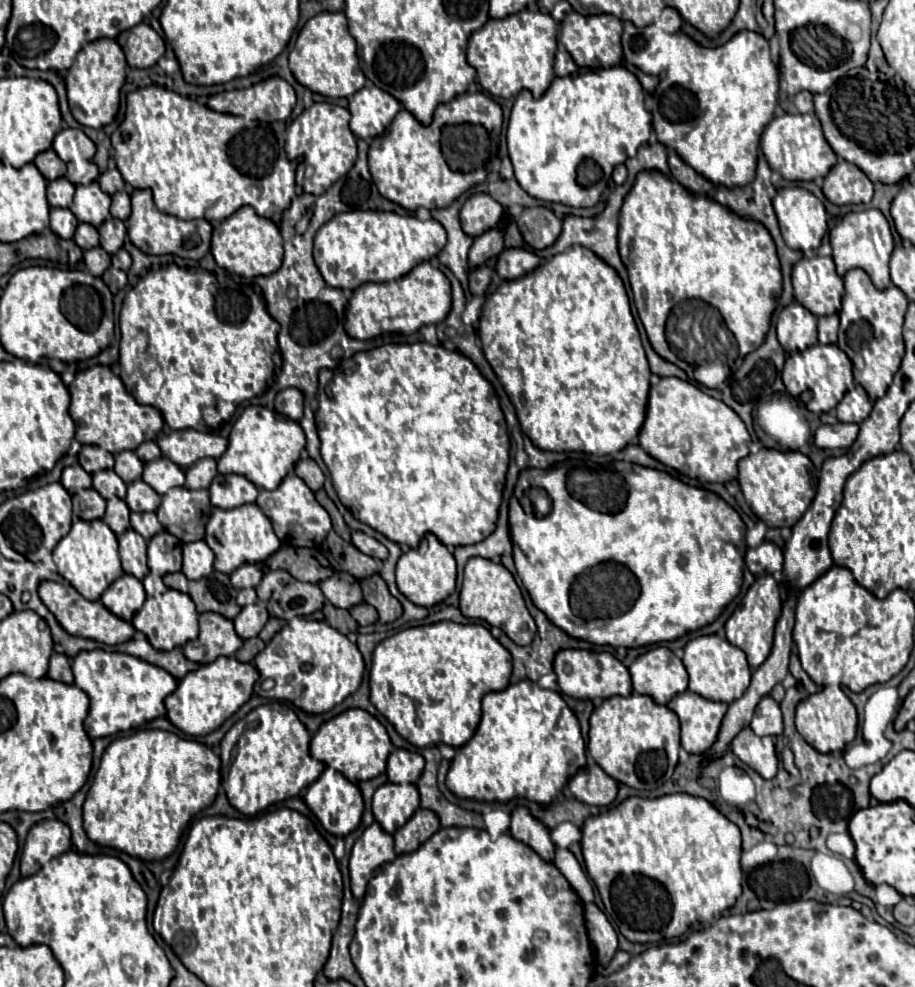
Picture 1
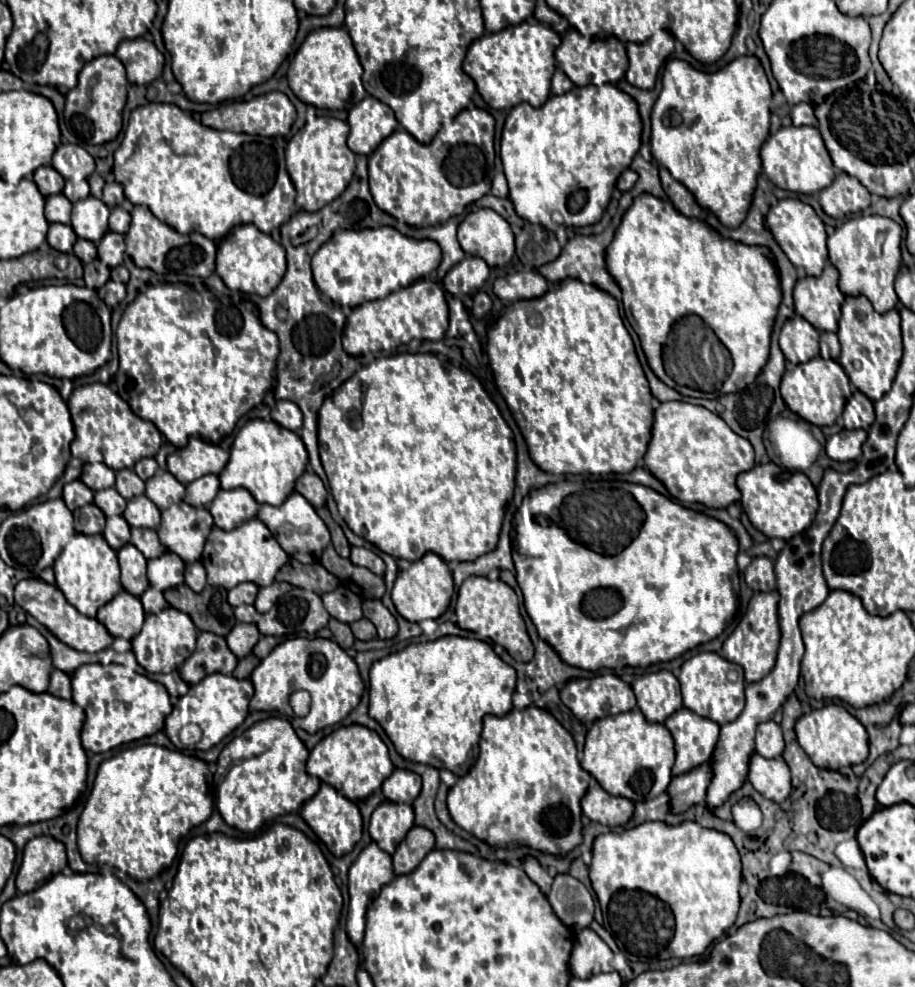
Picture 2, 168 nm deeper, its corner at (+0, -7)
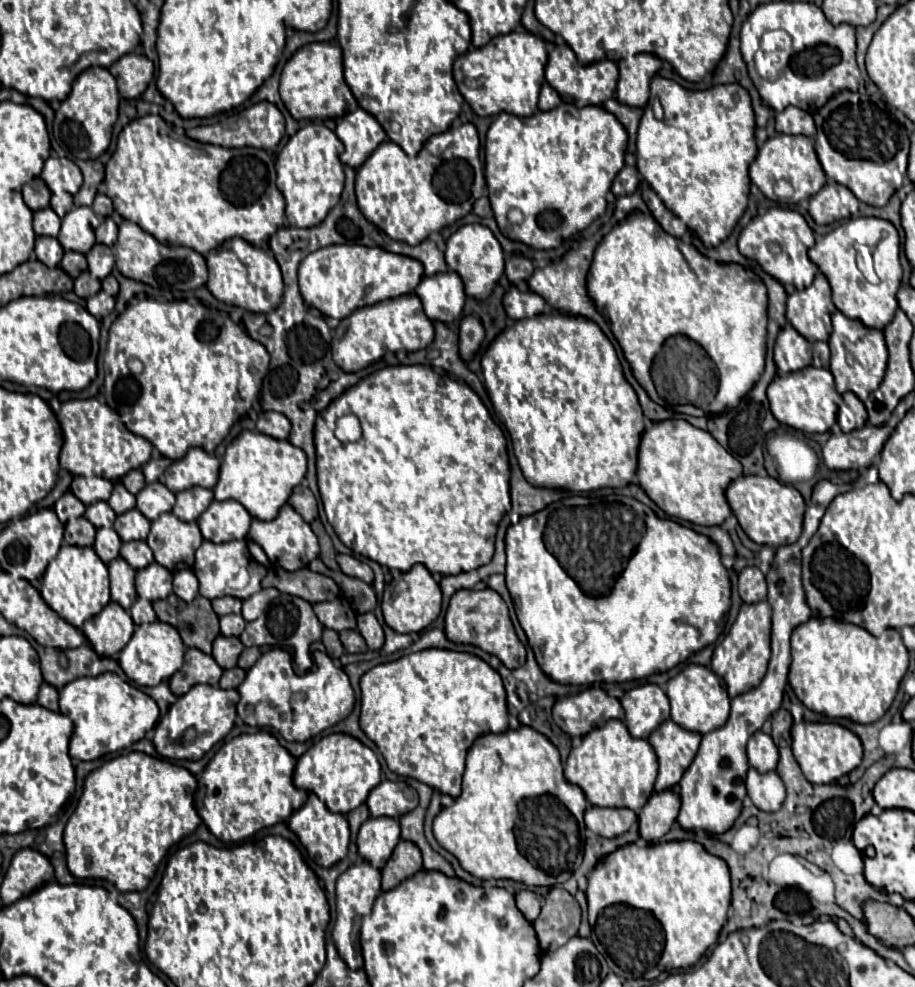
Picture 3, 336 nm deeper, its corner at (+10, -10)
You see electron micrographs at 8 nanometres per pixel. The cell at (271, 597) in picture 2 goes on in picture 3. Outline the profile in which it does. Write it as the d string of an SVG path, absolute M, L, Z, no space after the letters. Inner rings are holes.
M266 588L261 589L252 597L248 597L242 605L242 617L246 621L254 621L258 615L262 615L262 611L266 609L266 603L270 603L270 599L274 599L276 595L280 595L277 589Z

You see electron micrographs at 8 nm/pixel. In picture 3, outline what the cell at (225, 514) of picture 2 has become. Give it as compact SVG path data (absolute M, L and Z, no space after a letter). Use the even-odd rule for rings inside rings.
M212 501L210 507L198 517L204 539L224 543L232 539L244 539L250 527L250 513L238 501Z

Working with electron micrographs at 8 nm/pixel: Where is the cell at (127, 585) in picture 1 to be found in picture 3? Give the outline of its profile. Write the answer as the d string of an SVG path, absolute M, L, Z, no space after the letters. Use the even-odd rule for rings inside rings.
M112 601L94 615L90 619L90 627L82 627L82 631L98 655L112 657L130 641L134 621L124 607Z

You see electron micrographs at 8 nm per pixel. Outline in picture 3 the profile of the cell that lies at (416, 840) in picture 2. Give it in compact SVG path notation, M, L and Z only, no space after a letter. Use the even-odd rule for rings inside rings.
M400 841L382 869L382 889L396 887L402 879L422 869L422 853L412 841Z

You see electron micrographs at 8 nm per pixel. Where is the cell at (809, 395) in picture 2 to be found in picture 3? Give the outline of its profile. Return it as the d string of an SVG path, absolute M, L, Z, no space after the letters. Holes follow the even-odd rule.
M808 365L800 371L776 377L768 387L770 411L782 425L794 427L804 433L824 433L834 425L836 411L838 411L838 405L830 397L832 387L834 387L834 377L824 367L818 369Z

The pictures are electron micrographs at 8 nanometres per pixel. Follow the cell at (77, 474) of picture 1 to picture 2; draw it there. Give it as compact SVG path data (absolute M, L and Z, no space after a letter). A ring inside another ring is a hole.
M76 480L76 482L70 482L64 486L64 502L68 506L68 510L76 510L76 508L82 508L84 504L92 504L92 490Z

